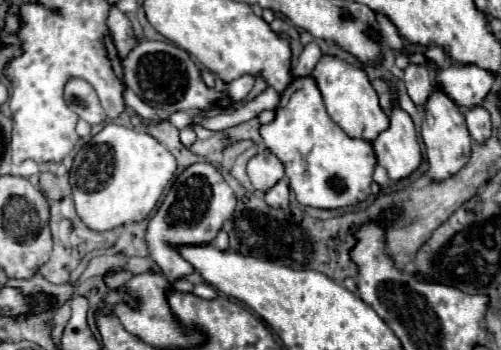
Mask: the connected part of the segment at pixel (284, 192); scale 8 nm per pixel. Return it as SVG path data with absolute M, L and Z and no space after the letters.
M284 177L264 193L264 201L272 207L288 207L288 193L288 179Z

